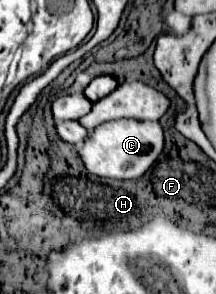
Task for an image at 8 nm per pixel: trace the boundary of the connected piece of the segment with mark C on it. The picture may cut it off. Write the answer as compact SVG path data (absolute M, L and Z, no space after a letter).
M111 120L99 124L77 148L89 174L115 180L139 180L163 152L163 130L159 122Z

